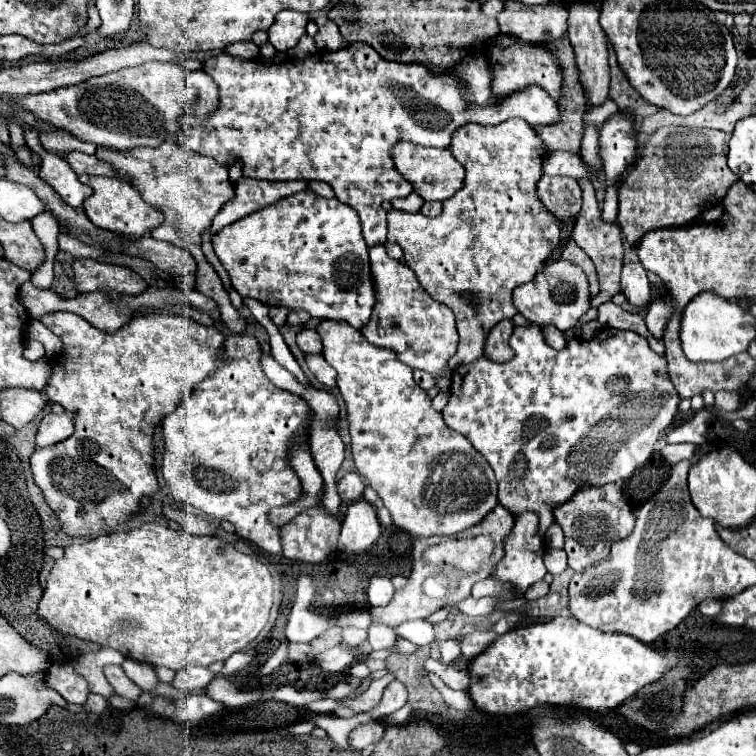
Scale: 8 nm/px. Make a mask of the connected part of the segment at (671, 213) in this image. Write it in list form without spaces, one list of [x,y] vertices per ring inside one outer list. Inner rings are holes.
[[[662,127],[642,147],[640,159],[628,171],[618,199],[617,221],[630,245],[636,245],[648,231],[682,227],[702,211],[718,205],[728,187],[740,177],[728,167],[728,133],[716,129]]]

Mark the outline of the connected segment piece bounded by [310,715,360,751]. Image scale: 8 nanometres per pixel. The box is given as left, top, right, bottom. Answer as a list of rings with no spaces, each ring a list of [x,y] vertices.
[[[312,715],[310,721],[314,721],[318,727],[322,727],[328,733],[328,737],[332,739],[334,747],[340,751],[344,751],[348,747],[348,743],[346,743],[348,733],[360,725],[360,721],[356,717],[344,719],[344,717],[336,717],[336,715]]]

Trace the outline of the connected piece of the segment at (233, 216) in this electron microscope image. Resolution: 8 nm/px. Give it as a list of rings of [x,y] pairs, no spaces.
[[[242,177],[236,181],[236,199],[228,203],[228,207],[220,209],[220,215],[212,221],[210,233],[216,235],[222,227],[234,223],[236,219],[242,219],[246,215],[252,215],[254,211],[260,211],[260,207],[268,207],[296,191],[304,191],[306,181],[264,181],[264,179],[252,179]]]

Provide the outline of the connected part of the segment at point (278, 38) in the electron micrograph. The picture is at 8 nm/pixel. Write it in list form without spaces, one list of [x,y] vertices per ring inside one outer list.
[[[280,11],[276,21],[268,29],[268,41],[274,45],[276,51],[288,51],[296,47],[300,37],[306,35],[306,23],[310,21],[308,15],[296,11]]]

